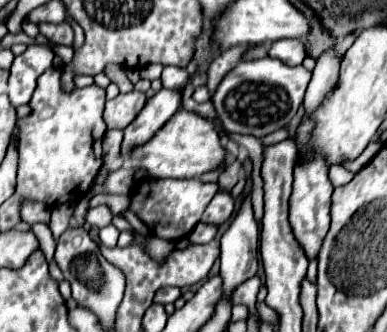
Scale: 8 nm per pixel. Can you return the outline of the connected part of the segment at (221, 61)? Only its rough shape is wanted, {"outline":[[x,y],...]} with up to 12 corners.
{"outline":[[226,49],[210,61],[206,87],[214,93],[218,79],[242,61],[246,49]]}

